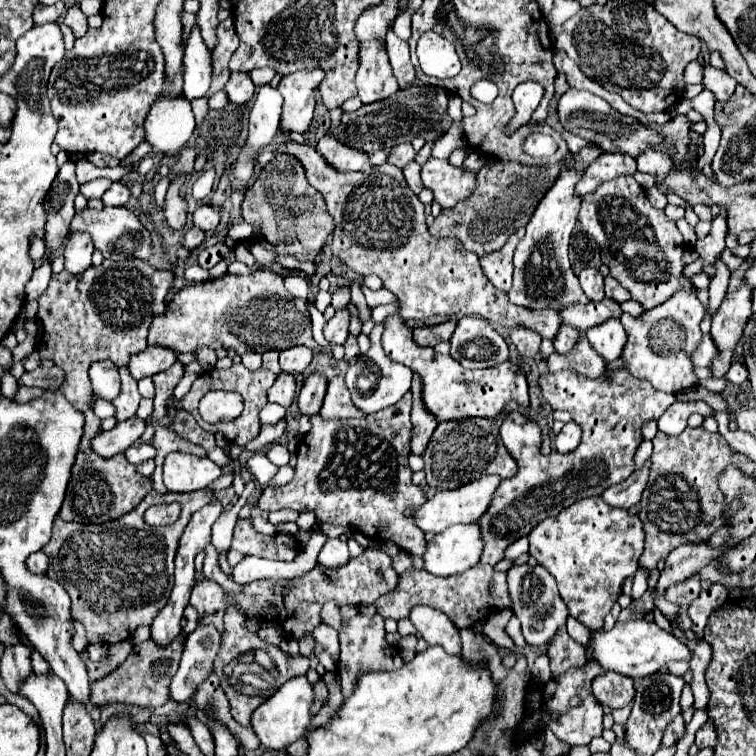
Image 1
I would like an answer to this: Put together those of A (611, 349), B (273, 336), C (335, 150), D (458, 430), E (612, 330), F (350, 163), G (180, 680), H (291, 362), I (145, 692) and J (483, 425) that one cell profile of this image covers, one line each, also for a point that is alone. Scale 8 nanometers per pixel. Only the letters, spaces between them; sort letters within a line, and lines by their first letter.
A E
B
C F
D J
G
H
I

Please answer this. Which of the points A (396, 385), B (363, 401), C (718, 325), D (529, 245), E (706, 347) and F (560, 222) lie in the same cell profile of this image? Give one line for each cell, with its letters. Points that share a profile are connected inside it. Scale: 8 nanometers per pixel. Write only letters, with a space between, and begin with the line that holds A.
A B
C
D F
E

